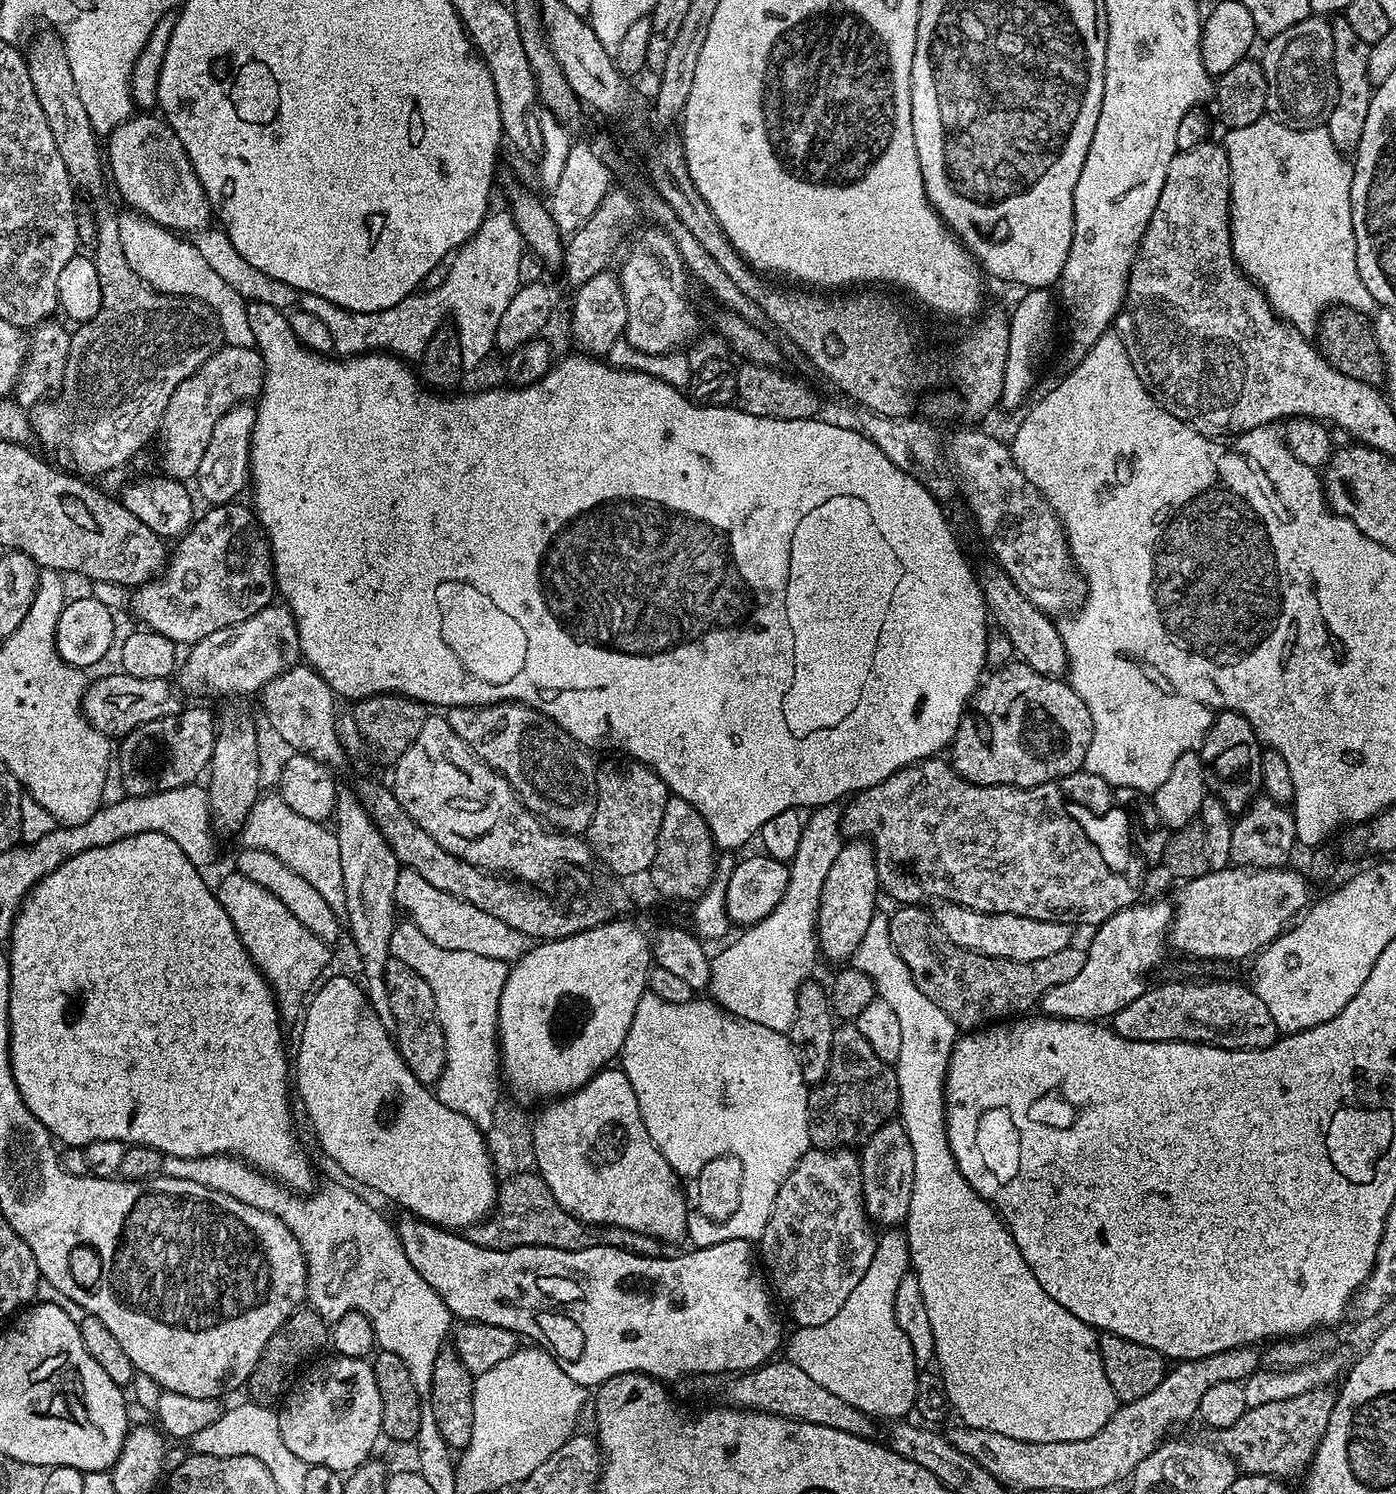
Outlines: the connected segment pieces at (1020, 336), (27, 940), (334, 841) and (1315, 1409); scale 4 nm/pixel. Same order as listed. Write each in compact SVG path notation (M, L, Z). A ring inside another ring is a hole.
M1029 289L1022 294L1024 296L1009 313L1009 349L999 403L1002 408L1016 408L1025 400L1036 382L1044 360L1054 346L1060 310L1055 297L1050 294L1047 289Z
M147 832L146 834L134 834L130 838L122 838L118 842L110 842L108 846L98 846L94 850L82 850L82 854L72 856L58 870L46 874L29 890L25 896L23 904L20 905L20 911L13 922L10 943L12 945L6 948L8 954L8 965L10 966L10 1062L14 1070L14 1082L18 1082L18 1094L22 1094L22 1102L46 1126L49 1134L55 1138L61 1145L69 1148L84 1148L94 1142L103 1140L121 1140L125 1146L147 1146L164 1153L165 1156L177 1156L180 1160L197 1160L203 1156L235 1156L246 1164L257 1168L266 1176L275 1178L285 1188L296 1194L308 1194L317 1187L318 1181L312 1173L312 1164L308 1161L308 1156L304 1153L304 1148L300 1145L298 1137L292 1133L292 1112L288 1109L288 1088L290 1092L290 1056L284 1053L284 1032L280 1018L280 1010L276 1006L276 995L273 994L264 975L257 970L256 965L252 963L250 954L246 946L242 946L242 938L238 938L238 930L234 930L234 922L230 922L230 914L222 910L218 902L215 891L203 880L201 869L191 864L182 854L182 846L174 838L166 838L166 834L161 832Z
M264 794L244 820L242 844L246 848L266 850L274 854L274 858L282 858L282 862L286 862L286 866L290 866L294 874L302 874L302 878L306 878L306 882L310 882L310 886L314 886L314 890L318 890L318 894L326 898L330 910L340 914L345 911L346 894L340 877L342 862L339 861L338 838L331 827L324 827L328 826L310 818L302 818L302 814L294 814L294 810L290 810L290 806L286 806L279 795Z
M1321 1386L1298 1394L1294 1398L1286 1398L1282 1402L1266 1402L1266 1406L1254 1406L1234 1422L1234 1426L1219 1429L1218 1447L1230 1459L1236 1461L1237 1469L1241 1473L1253 1476L1270 1476L1285 1478L1296 1476L1305 1471L1312 1463L1314 1454L1322 1442L1322 1434L1326 1434L1326 1426L1330 1422L1332 1408L1336 1404L1336 1392L1331 1387Z

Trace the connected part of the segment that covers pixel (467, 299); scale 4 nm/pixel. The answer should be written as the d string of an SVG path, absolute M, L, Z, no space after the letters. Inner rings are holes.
M492 210L482 222L480 229L472 235L472 239L456 249L448 264L446 280L438 289L407 296L405 300L398 302L398 306L390 306L386 310L377 312L348 312L318 294L301 291L298 296L298 308L308 314L314 314L330 330L330 336L333 338L331 351L340 358L362 356L365 352L387 352L401 358L409 358L408 356L420 358L426 350L431 336L447 321L444 320L447 316L452 316L451 323L461 342L465 369L471 370L475 364L480 364L487 358L488 351L493 351L498 322L502 322L502 314L506 314L510 300L522 286L518 278L518 262L525 255L524 238L519 232L511 212Z

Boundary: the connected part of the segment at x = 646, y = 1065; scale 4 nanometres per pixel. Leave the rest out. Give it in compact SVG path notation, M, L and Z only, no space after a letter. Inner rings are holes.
M646 994L638 1002L638 1010L634 1014L634 1022L630 1024L630 1030L626 1034L626 1042L620 1051L618 1064L623 1068L626 1078L630 1078L630 1086L634 1086L634 1094L638 1098L638 1110L642 1110L642 1122L646 1122L646 1130L650 1134L654 1146L658 1146L662 1158L666 1158L666 1162L670 1162L670 1166L677 1176L695 1178L702 1170L702 1166L706 1166L706 1162L710 1162L710 1158L718 1158L719 1156L733 1156L742 1162L742 1202L738 1202L738 1214L735 1214L738 1216L738 1228L728 1228L724 1224L724 1230L712 1230L711 1234L709 1232L704 1232L704 1234L688 1232L687 1239L690 1241L691 1247L705 1248L727 1240L759 1242L764 1236L766 1222L770 1222L770 1214L774 1210L774 1198L778 1198L778 1190L782 1186L782 1182L786 1182L786 1178L794 1170L794 1166L798 1166L798 1162L808 1153L810 1147L806 1123L810 1088L802 1078L802 1070L796 1057L796 1051L792 1049L791 1039L785 1033L770 1030L770 1026L758 1026L758 1022L739 1020L737 1016L730 1015L715 1002L704 1004L700 1008L699 999L696 998L685 1004L671 1004L670 1002L662 1002L662 998L657 996ZM756 1132L764 1132L764 1172L760 1172L759 1166L756 1165Z

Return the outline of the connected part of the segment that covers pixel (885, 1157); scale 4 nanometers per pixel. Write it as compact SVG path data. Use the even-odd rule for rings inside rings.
M893 1118L883 1124L859 1149L862 1170L864 1208L869 1221L877 1225L900 1226L908 1219L910 1194L914 1194L914 1146L906 1134L904 1125Z

